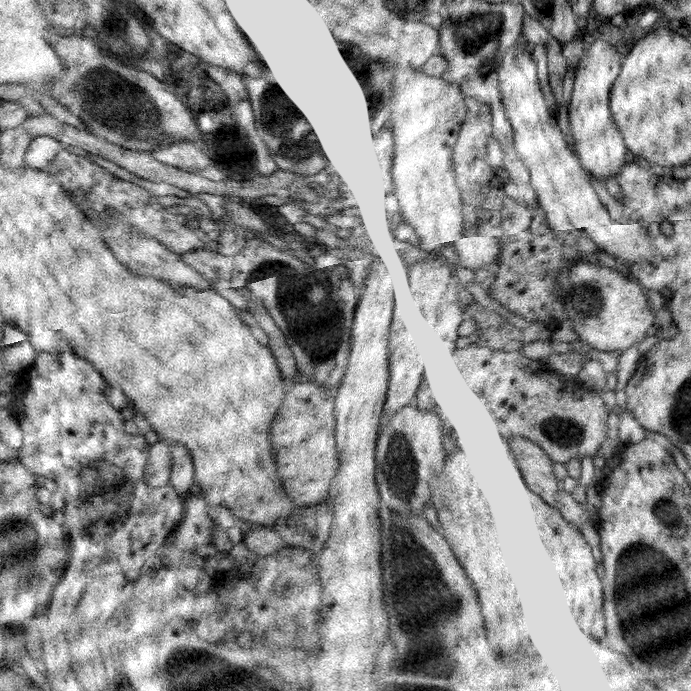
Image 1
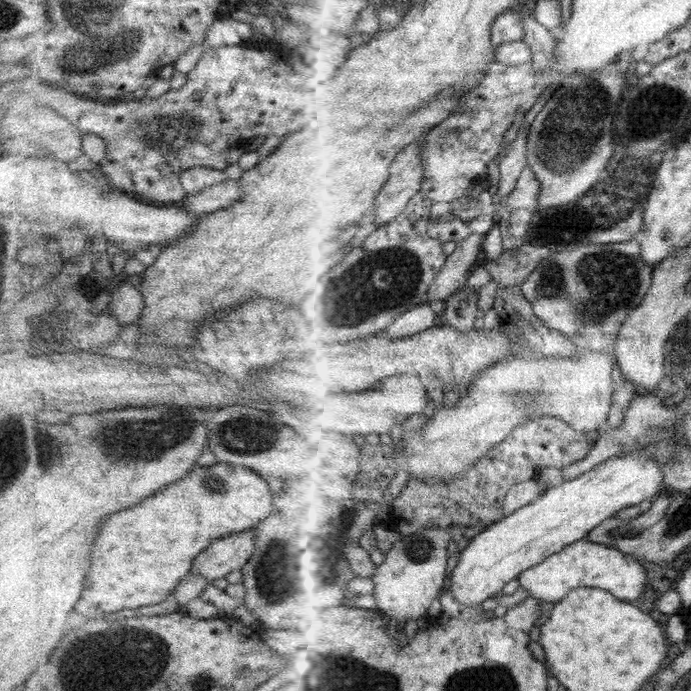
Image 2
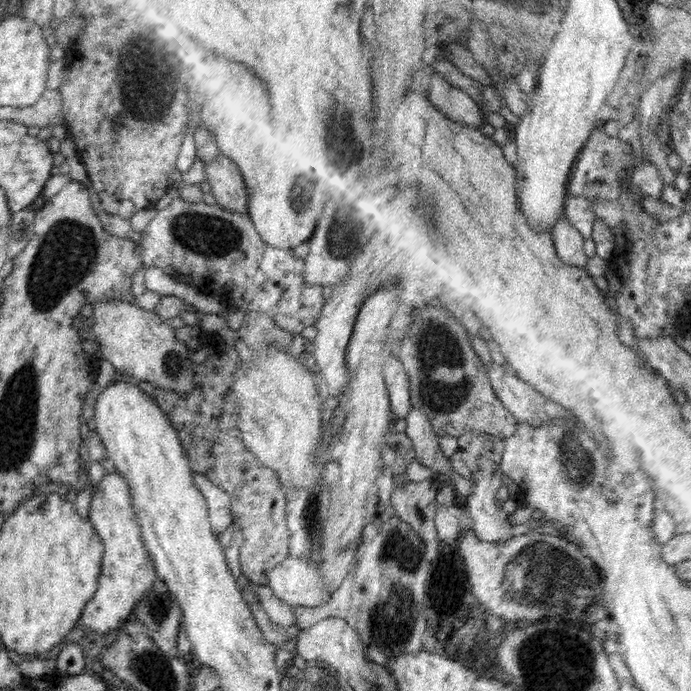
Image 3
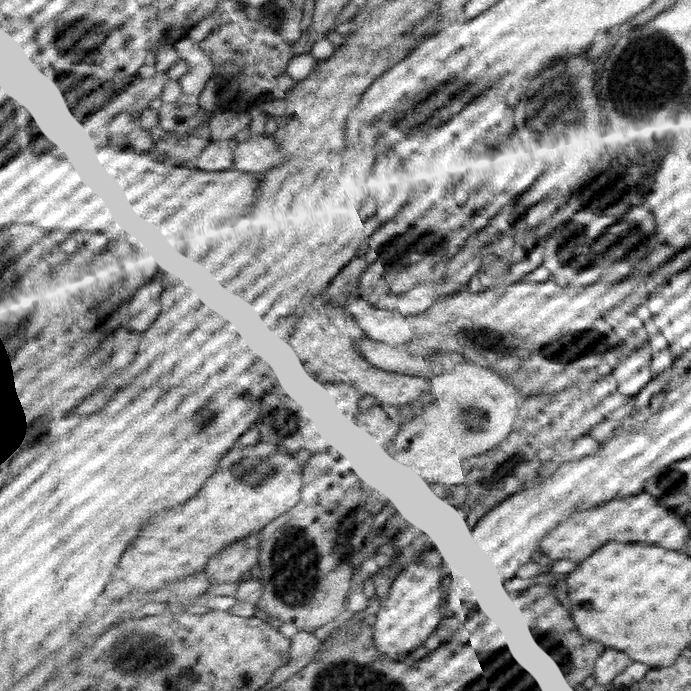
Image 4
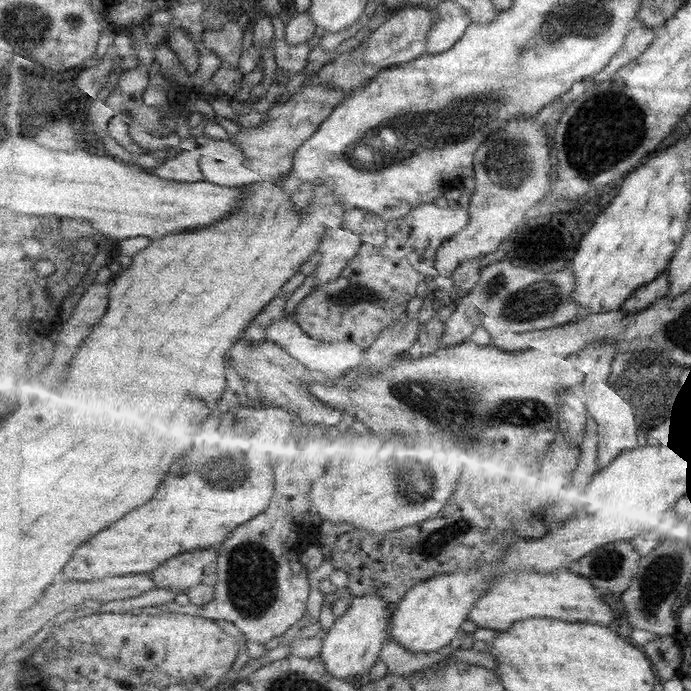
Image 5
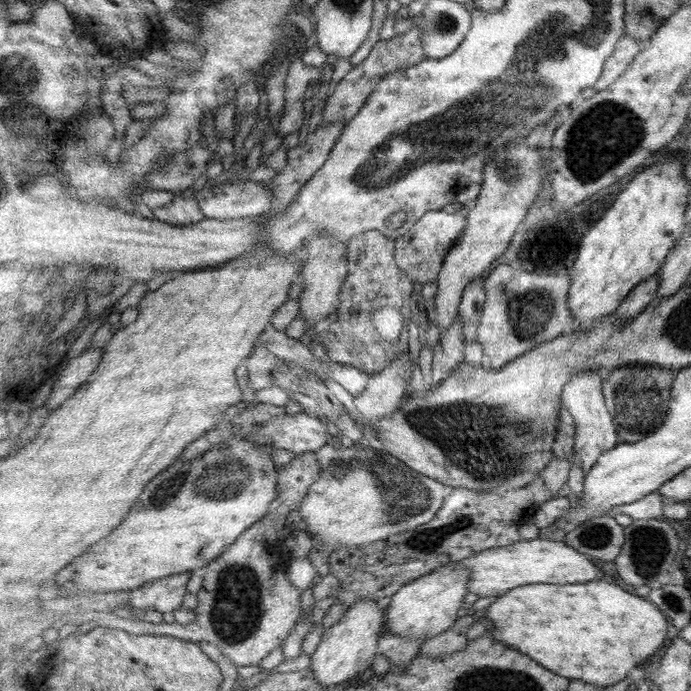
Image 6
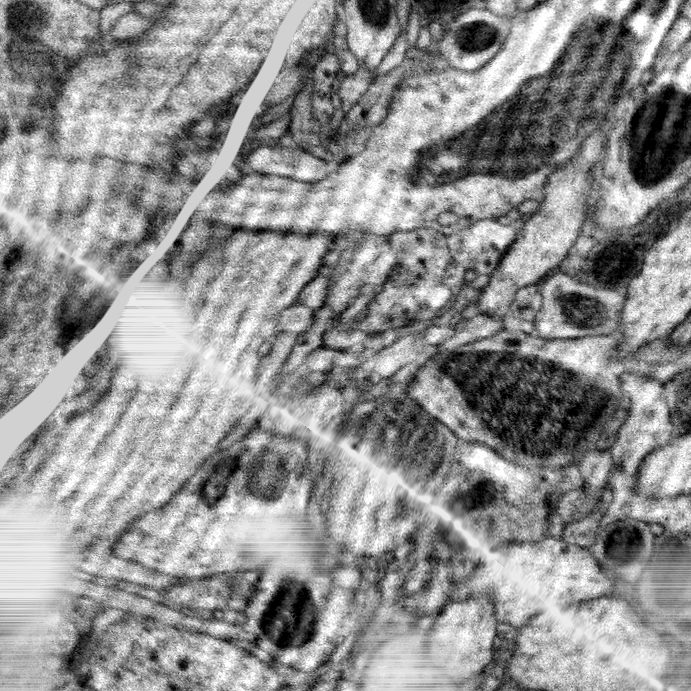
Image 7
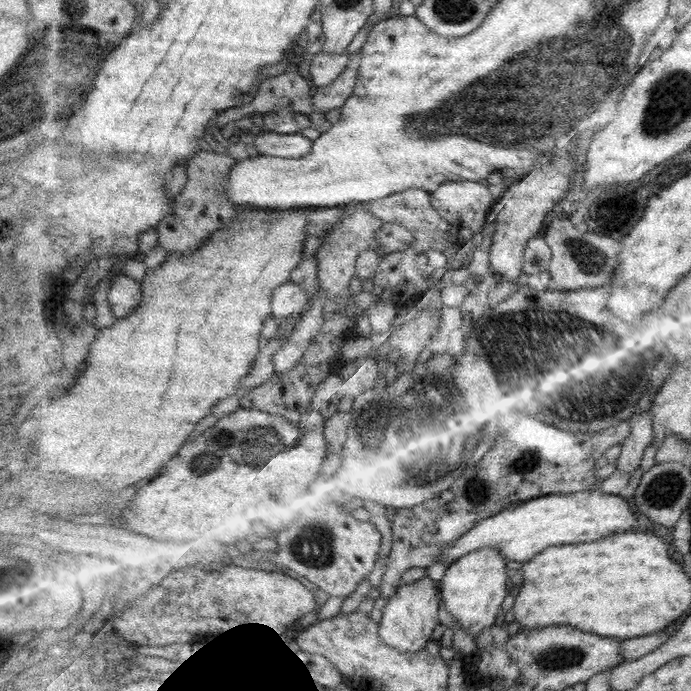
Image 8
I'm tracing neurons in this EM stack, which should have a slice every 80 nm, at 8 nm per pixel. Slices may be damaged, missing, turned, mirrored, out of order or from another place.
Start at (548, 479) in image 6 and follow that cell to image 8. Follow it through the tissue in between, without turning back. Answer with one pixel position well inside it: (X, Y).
(642, 424)

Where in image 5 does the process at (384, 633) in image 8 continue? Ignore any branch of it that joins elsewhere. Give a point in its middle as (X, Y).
(354, 643)

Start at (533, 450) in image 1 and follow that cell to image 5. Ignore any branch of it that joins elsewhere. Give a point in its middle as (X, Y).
(184, 571)

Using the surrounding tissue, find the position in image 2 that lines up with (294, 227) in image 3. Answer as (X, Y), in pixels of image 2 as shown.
(255, 487)

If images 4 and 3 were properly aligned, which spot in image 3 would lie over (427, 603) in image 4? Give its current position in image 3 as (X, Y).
(125, 352)

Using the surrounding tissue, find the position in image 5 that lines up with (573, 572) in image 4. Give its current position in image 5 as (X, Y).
(511, 641)

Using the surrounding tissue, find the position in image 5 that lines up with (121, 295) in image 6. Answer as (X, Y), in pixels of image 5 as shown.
(117, 248)

